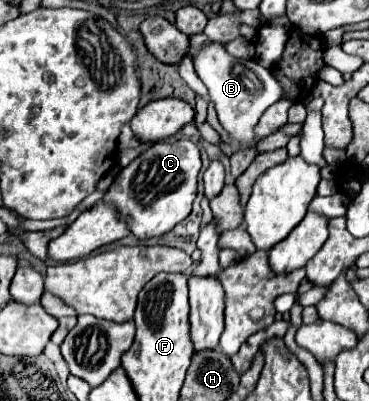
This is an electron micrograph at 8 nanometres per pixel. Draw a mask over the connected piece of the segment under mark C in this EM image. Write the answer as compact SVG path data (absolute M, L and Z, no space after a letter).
M181 138L175 142L159 142L151 146L147 152L143 152L139 158L135 158L127 168L121 170L121 174L115 178L111 188L105 194L105 202L113 202L119 212L127 218L131 234L135 234L141 240L161 236L169 232L173 226L177 226L181 220L185 220L191 214L191 204L197 196L197 174L201 170L201 158L199 148L189 138Z

